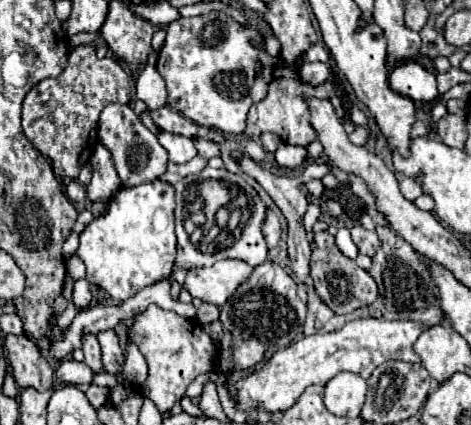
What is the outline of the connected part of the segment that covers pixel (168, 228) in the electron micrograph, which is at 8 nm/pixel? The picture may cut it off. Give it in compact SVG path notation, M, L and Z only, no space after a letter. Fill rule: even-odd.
M156 180L134 188L120 188L120 192L110 198L108 210L80 234L76 256L86 266L88 282L98 284L114 300L124 302L146 284L170 276L174 252L174 186Z

